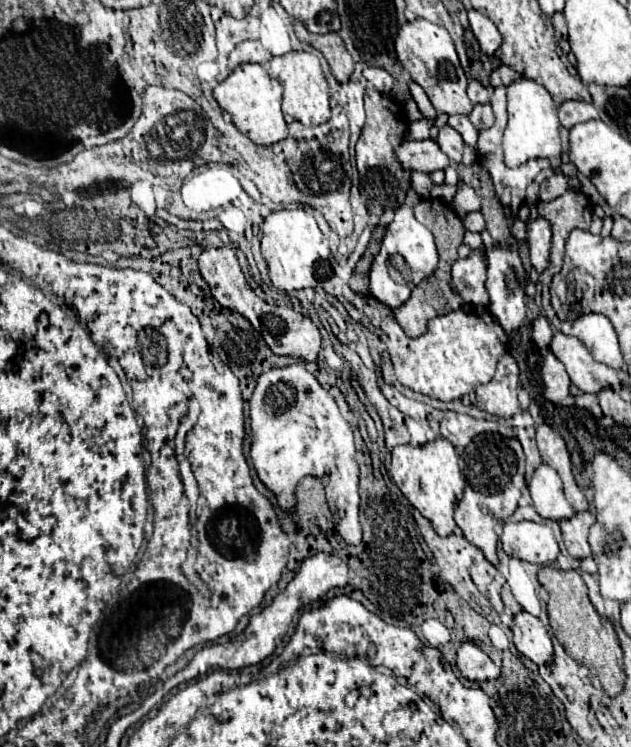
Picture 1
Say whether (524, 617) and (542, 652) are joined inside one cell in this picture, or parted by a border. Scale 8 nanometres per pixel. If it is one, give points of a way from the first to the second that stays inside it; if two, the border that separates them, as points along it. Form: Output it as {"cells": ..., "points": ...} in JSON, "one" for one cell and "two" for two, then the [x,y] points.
{"cells":"one","points":[[535,630]]}

